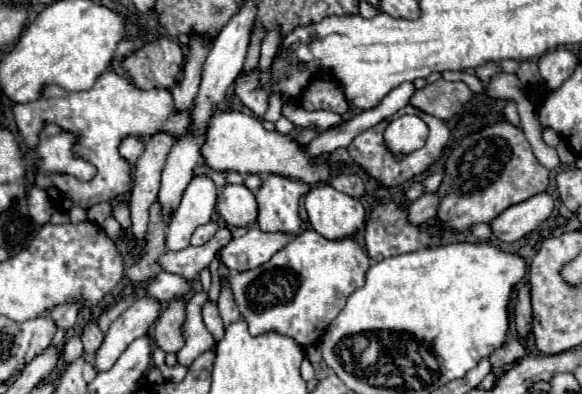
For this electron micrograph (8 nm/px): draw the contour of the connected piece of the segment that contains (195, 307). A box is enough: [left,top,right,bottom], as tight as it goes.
[177,292,215,366]

